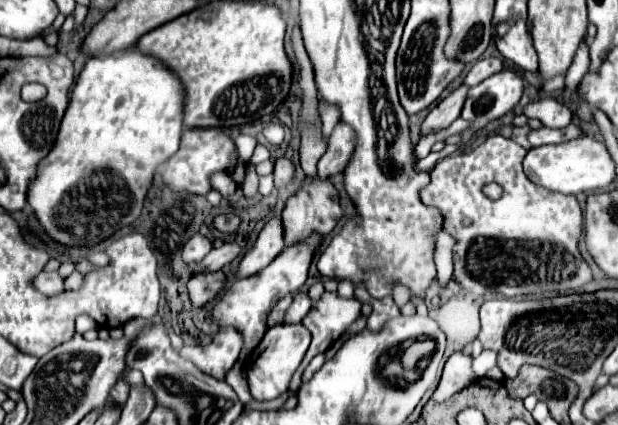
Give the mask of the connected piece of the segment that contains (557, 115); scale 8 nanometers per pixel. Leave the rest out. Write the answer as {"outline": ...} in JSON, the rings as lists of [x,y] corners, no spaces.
{"outline":[[[555,98],[529,102],[523,108],[523,114],[529,118],[539,118],[547,128],[565,128],[573,120],[571,108],[563,102],[557,102]]]}

